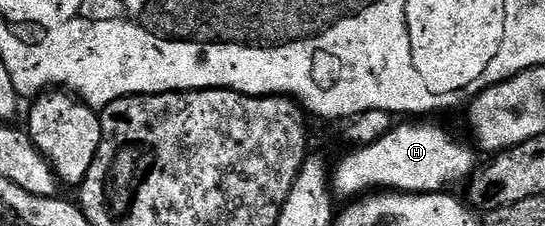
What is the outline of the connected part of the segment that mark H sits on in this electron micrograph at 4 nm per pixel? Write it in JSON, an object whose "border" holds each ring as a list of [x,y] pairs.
{"border":[[[403,121],[371,144],[356,146],[333,167],[333,191],[336,196],[359,197],[382,189],[387,193],[425,195],[439,193],[446,183],[466,180],[477,166],[476,152],[452,141],[431,121]]]}

